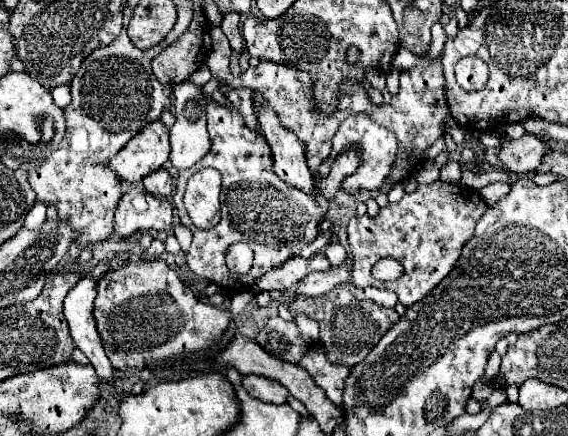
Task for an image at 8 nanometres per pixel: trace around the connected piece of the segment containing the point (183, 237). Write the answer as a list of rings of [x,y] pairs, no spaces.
[[[177,225],[177,227],[173,229],[173,233],[175,233],[175,237],[177,237],[179,245],[181,245],[181,251],[187,253],[187,249],[189,249],[189,245],[191,245],[191,231],[189,231],[187,227],[183,227],[183,225]]]

